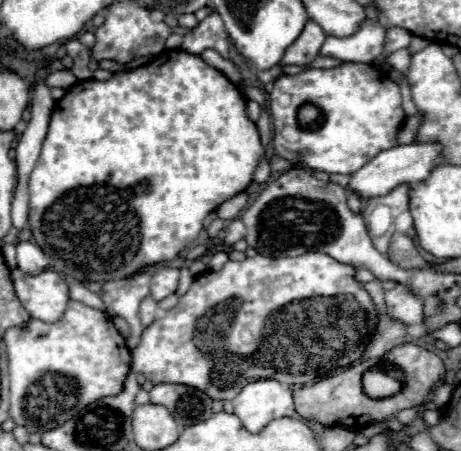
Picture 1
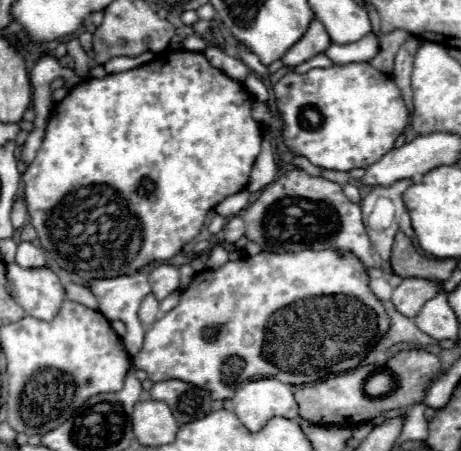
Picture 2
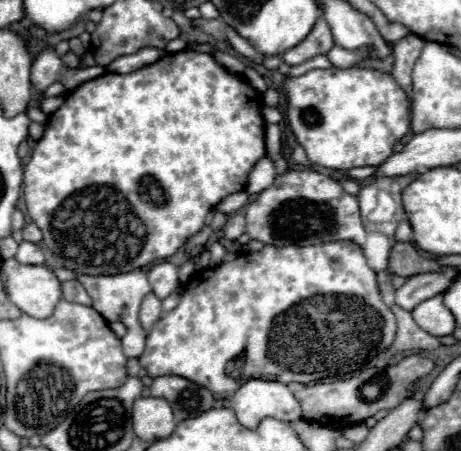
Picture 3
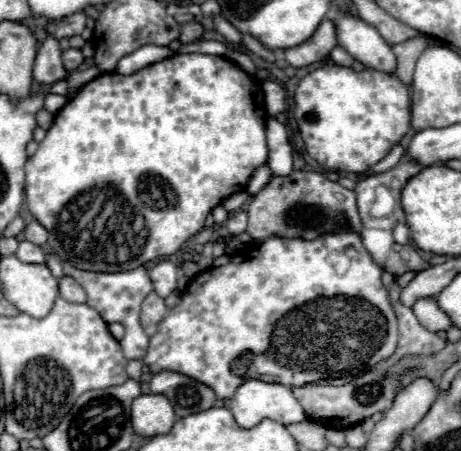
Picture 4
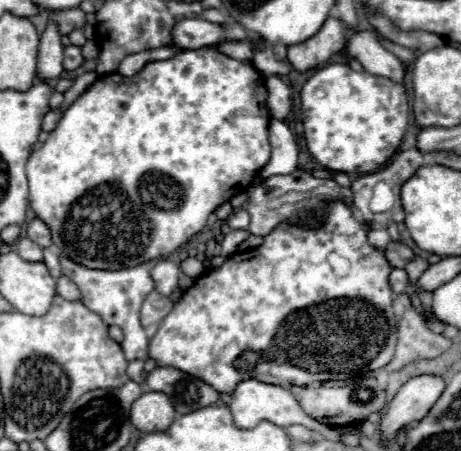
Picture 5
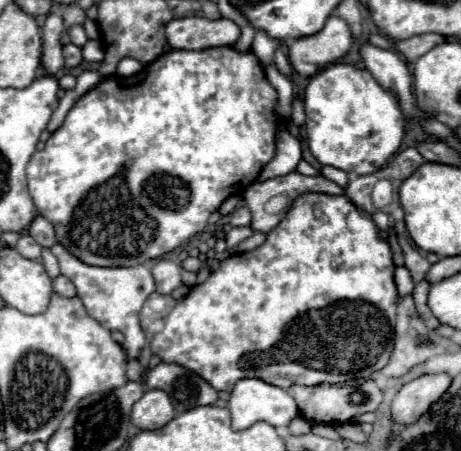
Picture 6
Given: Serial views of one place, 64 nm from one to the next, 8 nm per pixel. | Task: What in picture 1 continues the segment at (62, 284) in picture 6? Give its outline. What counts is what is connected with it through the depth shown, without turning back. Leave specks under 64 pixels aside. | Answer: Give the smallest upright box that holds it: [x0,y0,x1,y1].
[70,284,104,310]

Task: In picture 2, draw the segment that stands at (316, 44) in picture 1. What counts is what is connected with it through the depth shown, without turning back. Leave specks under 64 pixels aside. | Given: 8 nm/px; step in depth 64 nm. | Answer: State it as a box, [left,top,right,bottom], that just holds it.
[282,20,332,68]

